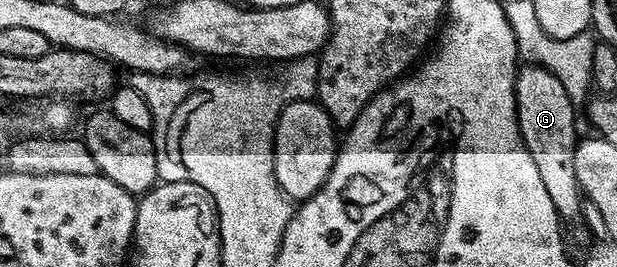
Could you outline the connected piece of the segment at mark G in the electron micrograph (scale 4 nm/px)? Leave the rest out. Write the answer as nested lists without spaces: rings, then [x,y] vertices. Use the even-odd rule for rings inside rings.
[[[528,63],[517,72],[516,114],[520,134],[526,151],[530,151],[530,159],[534,159],[534,167],[538,167],[538,175],[550,195],[550,203],[554,203],[556,214],[561,219],[580,217],[582,190],[574,171],[574,151],[578,140],[576,109],[570,95],[566,95],[566,87],[562,87],[550,71]]]

